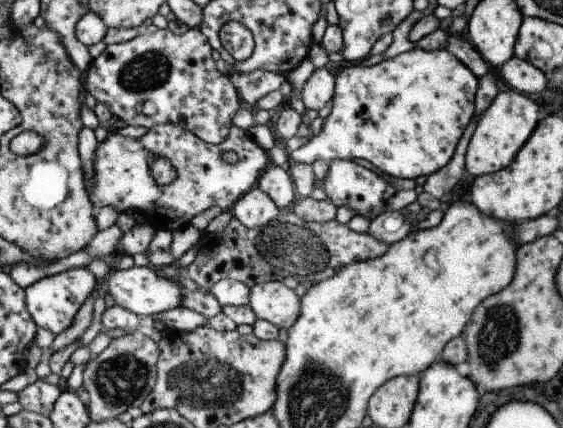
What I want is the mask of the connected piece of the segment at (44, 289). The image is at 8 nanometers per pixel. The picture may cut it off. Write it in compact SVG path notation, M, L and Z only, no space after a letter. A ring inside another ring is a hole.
M86 267L40 279L26 289L28 310L31 311L32 318L35 318L38 326L49 330L54 335L62 334L75 324L79 310L83 308L88 298L95 294L100 284L101 282L92 274L92 270Z

